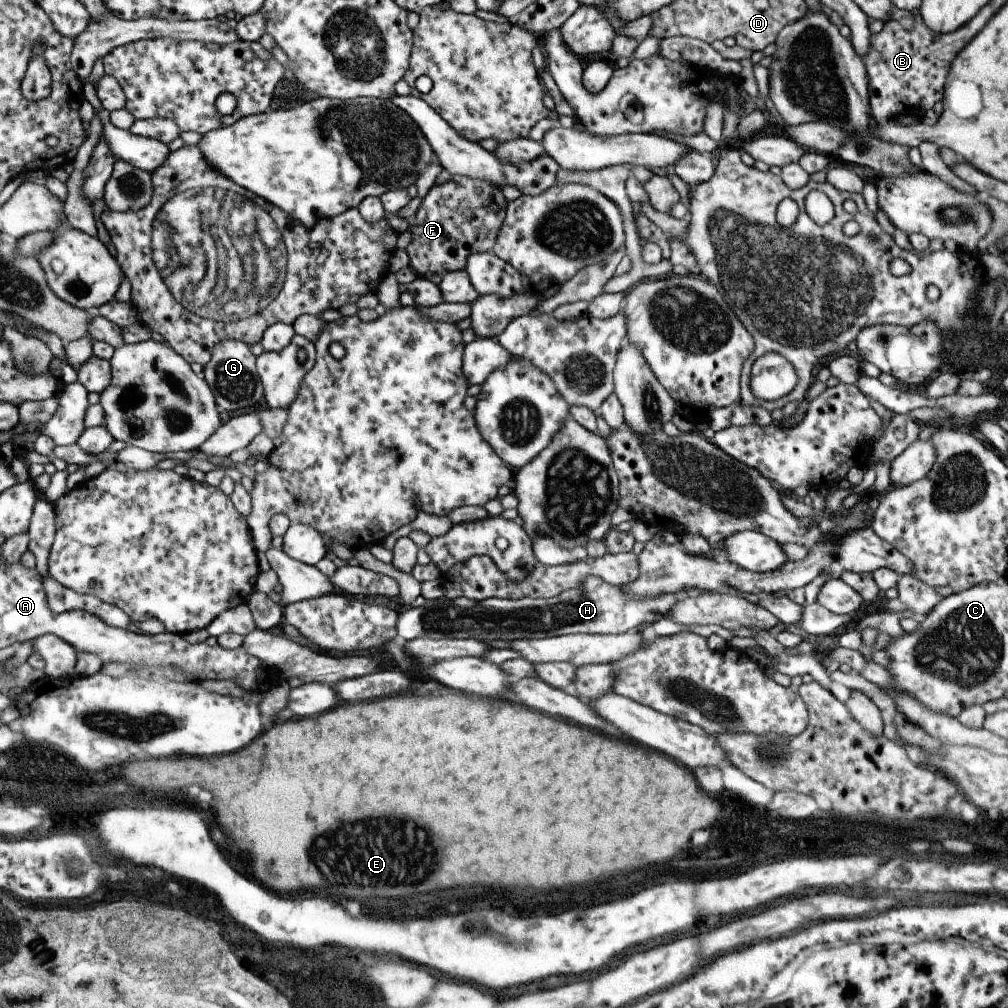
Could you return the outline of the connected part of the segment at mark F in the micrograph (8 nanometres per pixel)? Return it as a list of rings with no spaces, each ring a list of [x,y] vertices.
[[[452,175],[448,182],[435,184],[410,220],[412,240],[405,248],[409,265],[418,277],[445,275],[465,270],[470,254],[493,251],[505,217],[507,200],[502,189],[485,180]]]

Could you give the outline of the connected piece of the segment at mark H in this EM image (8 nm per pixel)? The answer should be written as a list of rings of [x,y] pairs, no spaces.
[[[588,576],[578,590],[566,590],[558,596],[549,599],[533,599],[524,597],[521,599],[500,599],[492,597],[481,602],[470,600],[466,597],[450,598],[442,597],[434,600],[426,599],[421,607],[414,607],[411,610],[406,608],[404,612],[398,613],[396,630],[399,633],[400,642],[414,640],[414,638],[433,639],[468,639],[474,638],[483,642],[494,640],[532,640],[569,635],[574,633],[588,634],[612,634],[617,635],[626,631],[645,630],[649,624],[667,617],[670,608],[691,593],[679,592],[678,594],[662,594],[658,598],[646,598],[646,600],[628,600],[622,594],[622,585],[612,586],[606,584],[605,580],[598,576]]]

